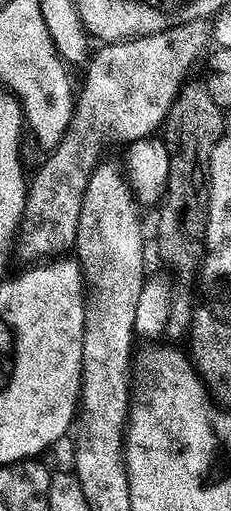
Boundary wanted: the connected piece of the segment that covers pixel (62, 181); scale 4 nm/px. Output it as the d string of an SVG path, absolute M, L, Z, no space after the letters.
M209 18L197 19L196 21L188 21L176 27L169 27L164 29L160 33L152 33L151 35L145 35L139 39L119 39L117 41L107 42L98 52L89 56L88 62L85 64L84 70L86 70L86 81L82 87L80 87L80 94L77 96L74 104L74 115L70 119L70 128L64 133L64 137L58 143L57 147L53 151L49 152L45 156L46 160L38 167L38 172L31 174L28 179L28 186L26 189L26 208L22 214L22 225L18 230L18 238L16 240L17 254L22 254L24 258L30 259L26 261L42 261L47 257L58 257L63 253L69 252L74 246L76 241L76 229L78 228L78 222L80 221L80 205L82 204L82 198L84 197L84 189L88 185L90 175L94 172L94 166L100 161L100 155L98 150L102 147L102 131L114 131L114 135L118 139L123 139L124 142L133 144L135 141L146 141L151 138L150 134L154 130L161 128L166 121L166 114L169 113L170 107L174 104L174 99L178 95L178 90L182 87L182 84L187 82L188 76L186 75L190 71L190 63L194 63L198 58L203 55L204 52L211 46L212 36L214 34L214 24Z

